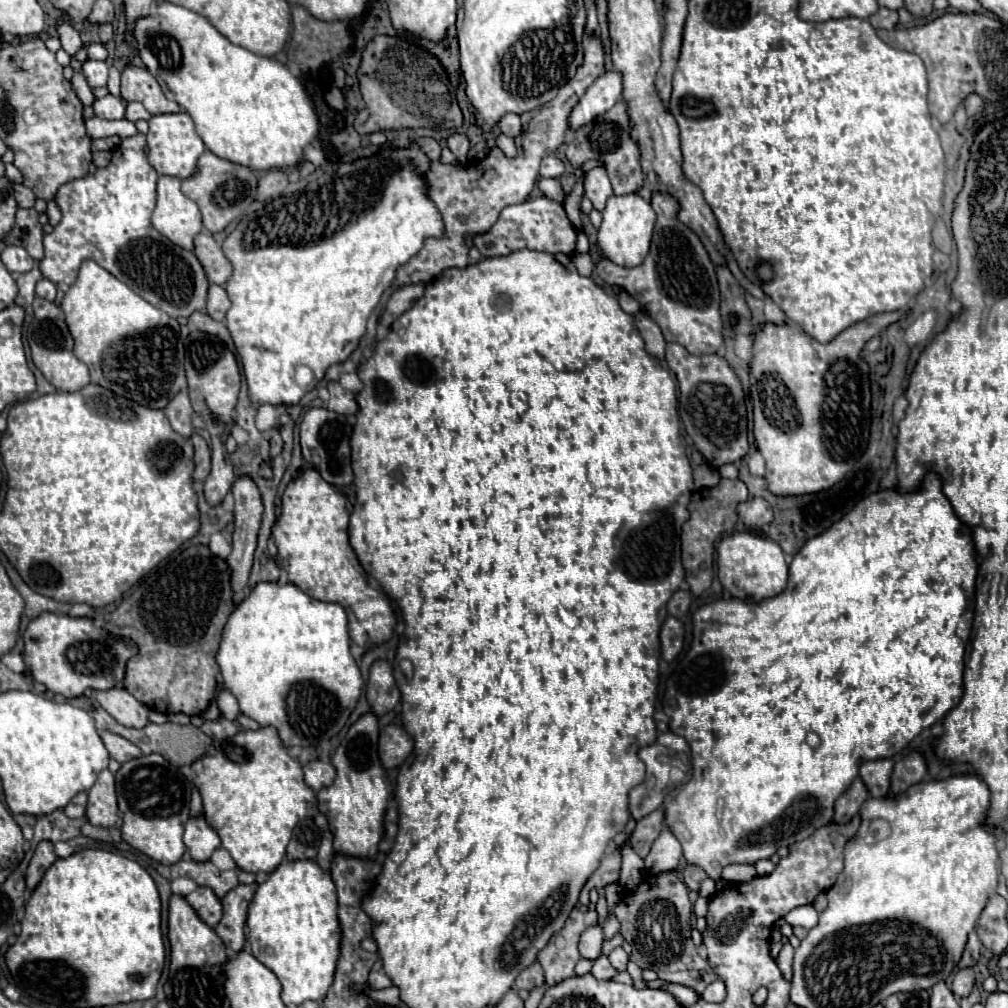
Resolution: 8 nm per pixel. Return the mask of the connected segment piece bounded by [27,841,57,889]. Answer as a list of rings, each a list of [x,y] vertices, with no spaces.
[[[41,841],[33,853],[33,859],[27,867],[27,889],[35,889],[37,883],[41,881],[43,873],[53,865],[53,861],[57,859],[55,851],[53,851],[53,843],[51,841]]]

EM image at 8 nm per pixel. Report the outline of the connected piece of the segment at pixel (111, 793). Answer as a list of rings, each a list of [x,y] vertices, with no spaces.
[[[103,769],[89,791],[87,803],[87,819],[91,825],[99,827],[119,827],[121,817],[117,811],[117,795],[115,795],[115,777],[109,769]]]

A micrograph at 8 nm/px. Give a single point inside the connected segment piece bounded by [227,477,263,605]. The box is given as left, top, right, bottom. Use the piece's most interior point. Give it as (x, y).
(248, 508)

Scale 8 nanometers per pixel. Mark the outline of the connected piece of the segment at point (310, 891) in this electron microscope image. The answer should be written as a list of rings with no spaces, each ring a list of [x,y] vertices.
[[[283,861],[267,881],[263,881],[247,909],[247,941],[251,953],[271,969],[283,985],[285,1005],[301,1005],[305,1001],[323,1001],[335,973],[335,957],[339,957],[339,919],[337,891],[331,877],[315,861]]]

